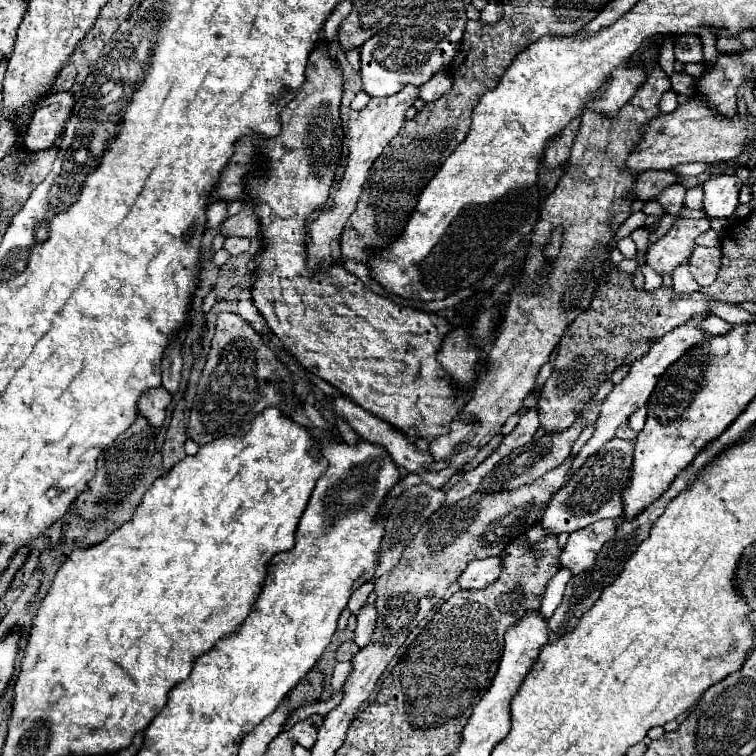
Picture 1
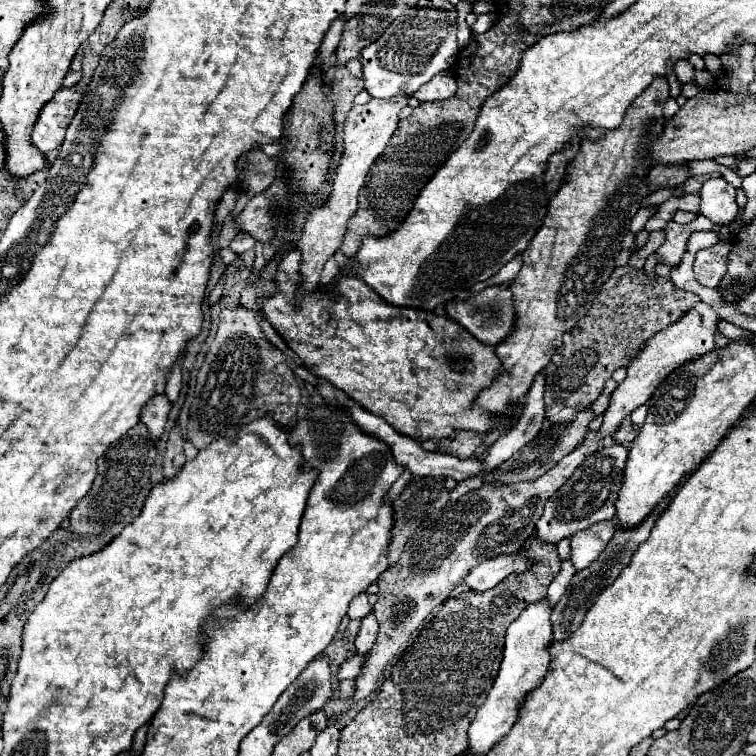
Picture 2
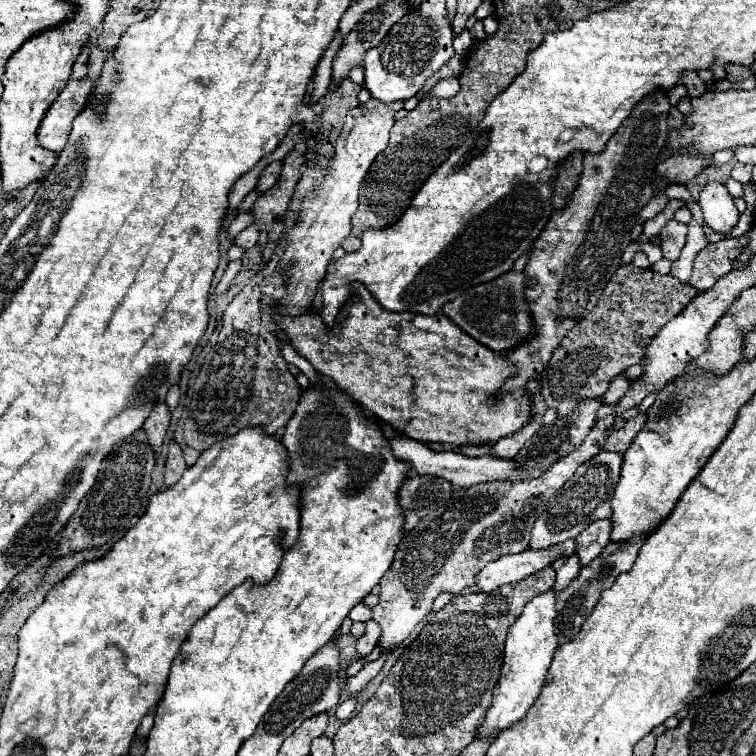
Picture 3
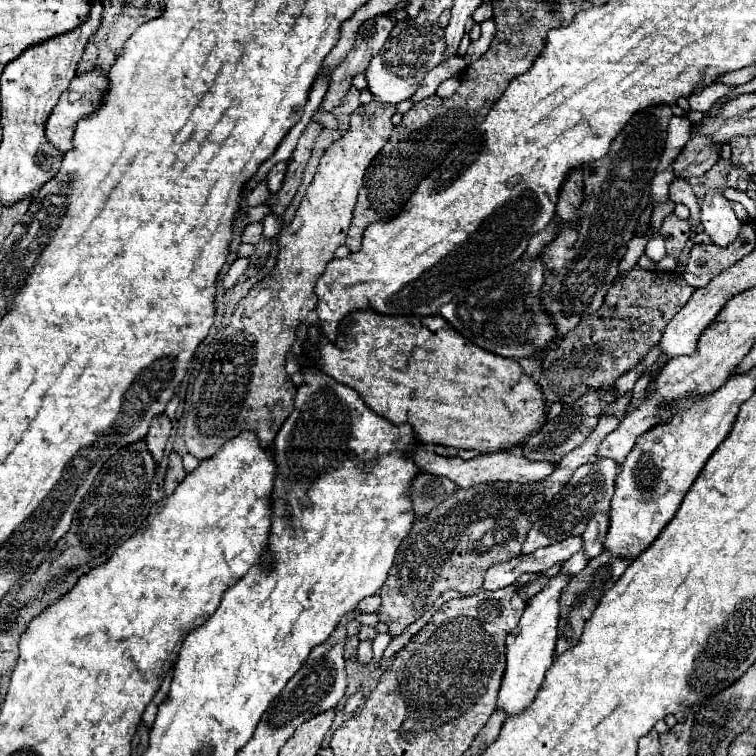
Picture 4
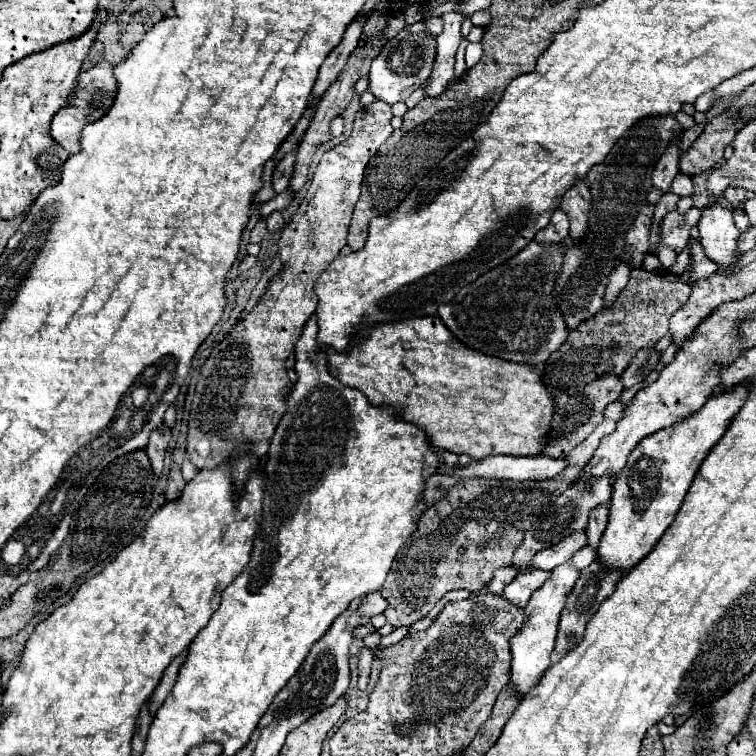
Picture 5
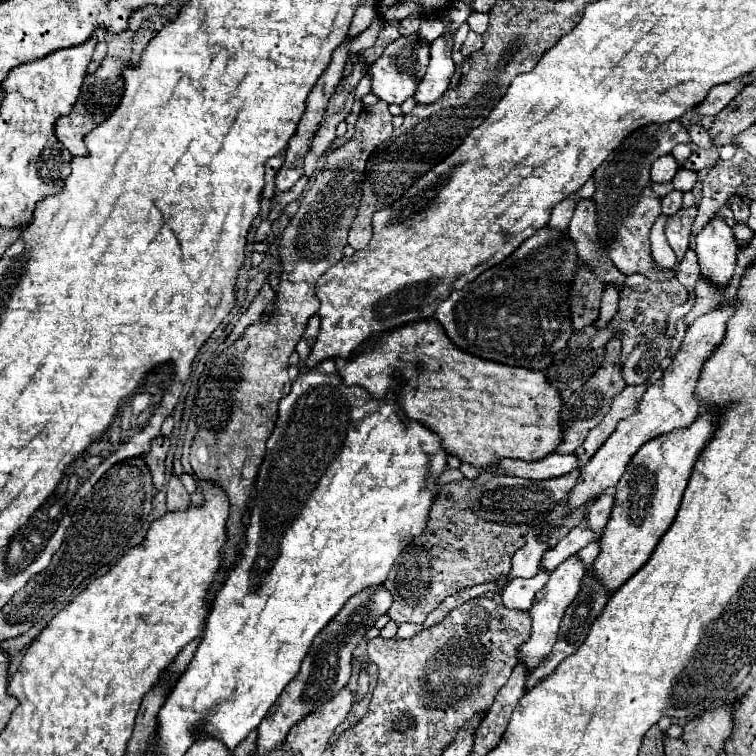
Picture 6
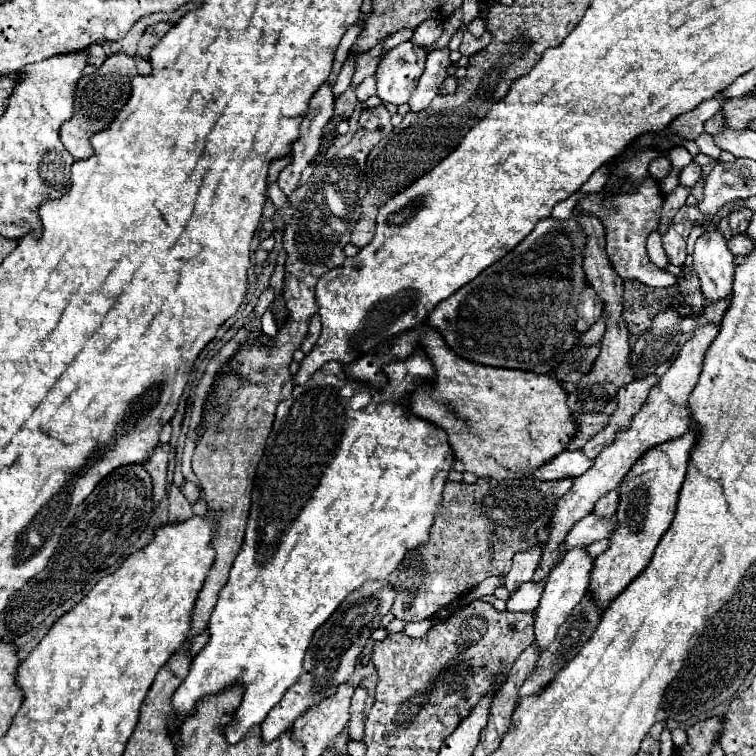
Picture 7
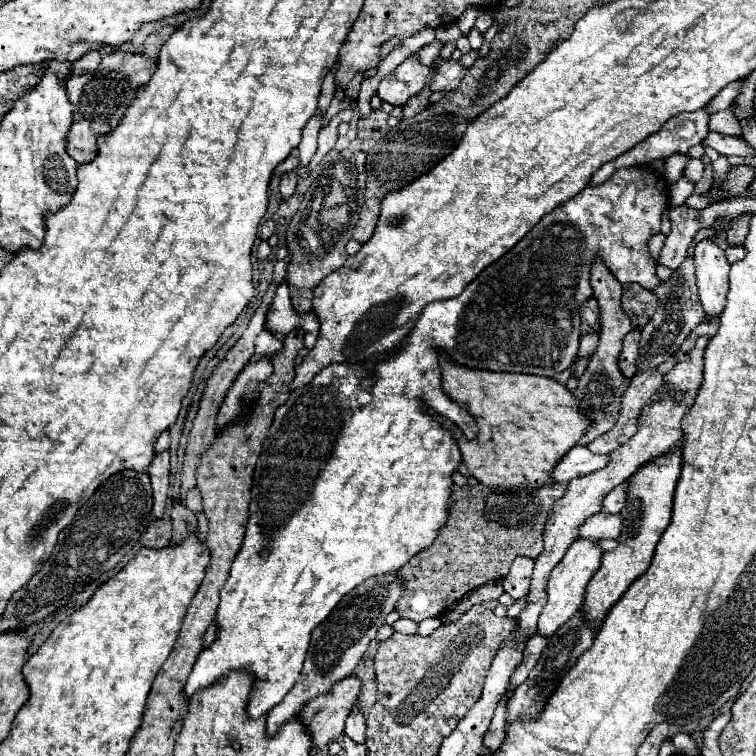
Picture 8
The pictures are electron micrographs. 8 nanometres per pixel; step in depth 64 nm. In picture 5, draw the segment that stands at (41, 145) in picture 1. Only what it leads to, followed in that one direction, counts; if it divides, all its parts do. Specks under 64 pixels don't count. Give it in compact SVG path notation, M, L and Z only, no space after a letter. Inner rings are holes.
M102 60L94 68L82 72L82 76L78 76L76 92L68 98L68 104L64 108L60 108L54 114L54 118L52 118L52 124L50 124L50 136L52 136L52 140L58 142L70 154L80 152L78 136L80 136L82 126L104 116L104 112L114 102L114 92L116 92L116 80L114 80L114 74L112 74L112 64L108 64L108 62Z

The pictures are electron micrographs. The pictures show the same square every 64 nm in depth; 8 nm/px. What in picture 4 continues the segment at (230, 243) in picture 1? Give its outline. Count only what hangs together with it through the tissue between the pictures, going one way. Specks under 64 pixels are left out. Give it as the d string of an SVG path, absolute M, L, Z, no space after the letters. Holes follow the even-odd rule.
M260 222L246 226L242 232L242 242L246 242L246 244L256 246L260 242L260 238L262 238L262 224Z

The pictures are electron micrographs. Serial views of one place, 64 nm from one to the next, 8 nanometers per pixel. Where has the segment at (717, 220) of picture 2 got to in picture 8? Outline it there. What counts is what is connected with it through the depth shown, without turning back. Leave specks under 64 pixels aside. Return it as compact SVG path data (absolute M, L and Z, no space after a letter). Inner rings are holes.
M704 238L694 248L694 266L704 312L706 316L718 316L724 310L730 288L730 264L726 260L726 252L716 244L714 238Z

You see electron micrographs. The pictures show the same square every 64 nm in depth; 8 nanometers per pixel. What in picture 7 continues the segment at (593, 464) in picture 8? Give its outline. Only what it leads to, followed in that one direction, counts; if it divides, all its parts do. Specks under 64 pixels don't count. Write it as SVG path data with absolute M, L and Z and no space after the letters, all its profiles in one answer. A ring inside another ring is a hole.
M580 450L574 452L560 452L558 456L554 456L550 462L538 466L532 476L538 480L560 480L560 478L576 478L582 472L586 472L590 468L592 460L582 456Z

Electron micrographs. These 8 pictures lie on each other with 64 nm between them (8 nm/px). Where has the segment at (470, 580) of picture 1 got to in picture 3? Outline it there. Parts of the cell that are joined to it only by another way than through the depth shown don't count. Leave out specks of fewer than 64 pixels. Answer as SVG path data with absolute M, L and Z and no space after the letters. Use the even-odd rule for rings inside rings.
M566 540L554 548L548 550L524 550L520 554L510 554L510 556L502 556L494 562L488 562L476 576L474 576L474 584L476 588L480 588L482 592L490 592L502 584L508 582L518 582L534 572L538 572L540 568L552 564L560 554L568 554L572 556L576 550L576 542L574 540Z

